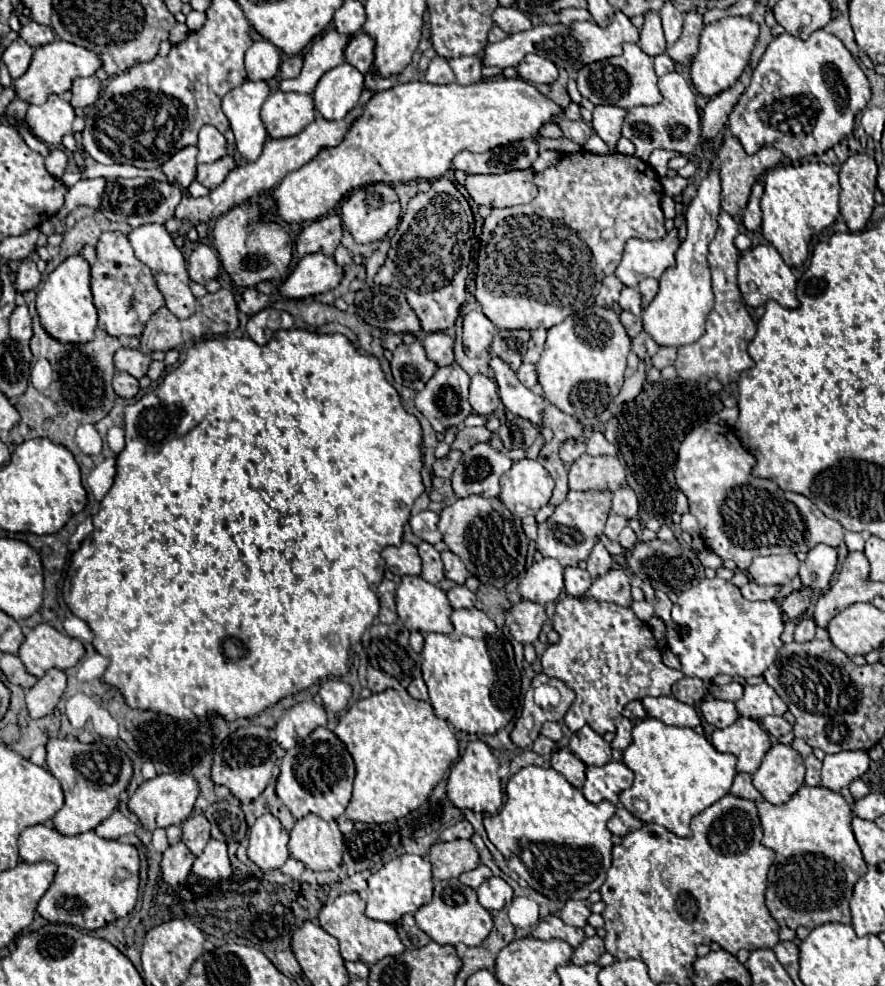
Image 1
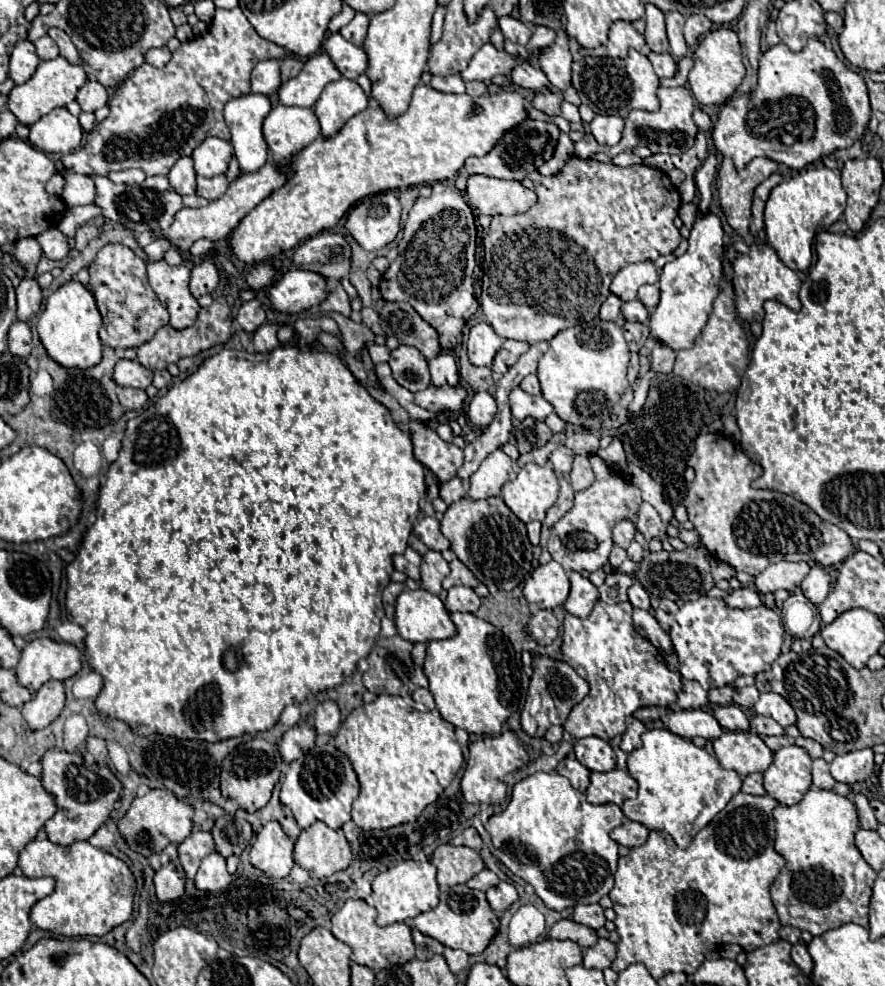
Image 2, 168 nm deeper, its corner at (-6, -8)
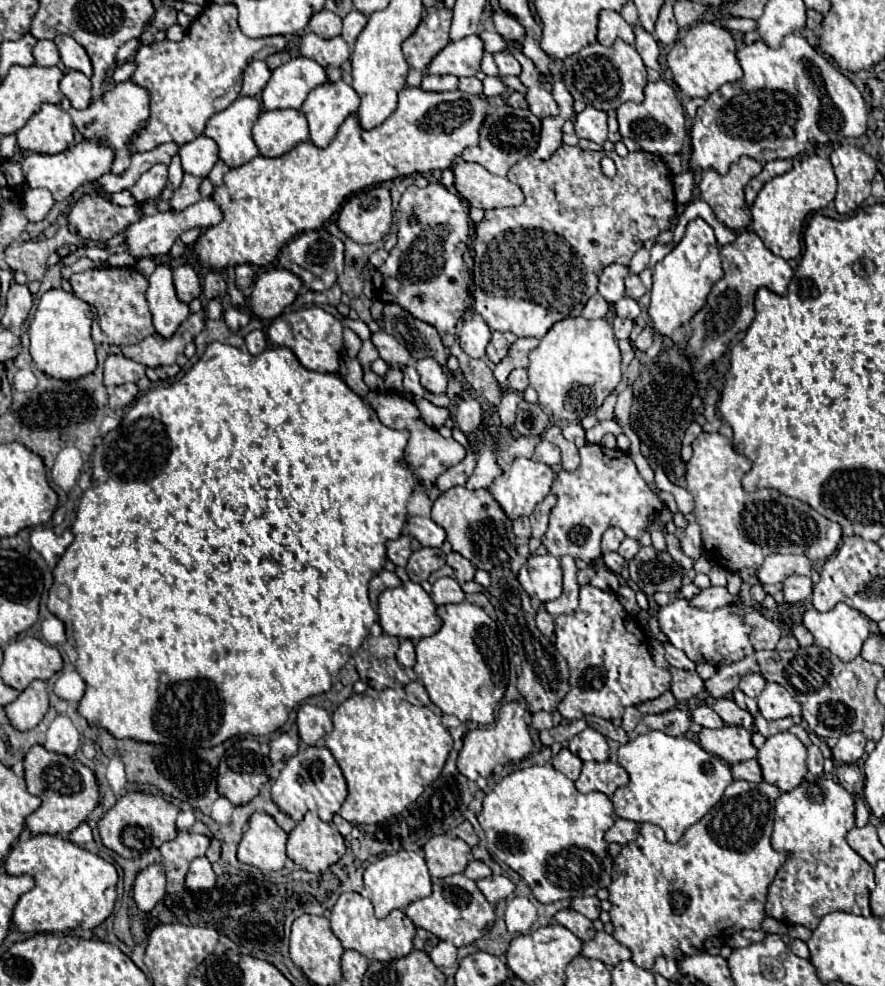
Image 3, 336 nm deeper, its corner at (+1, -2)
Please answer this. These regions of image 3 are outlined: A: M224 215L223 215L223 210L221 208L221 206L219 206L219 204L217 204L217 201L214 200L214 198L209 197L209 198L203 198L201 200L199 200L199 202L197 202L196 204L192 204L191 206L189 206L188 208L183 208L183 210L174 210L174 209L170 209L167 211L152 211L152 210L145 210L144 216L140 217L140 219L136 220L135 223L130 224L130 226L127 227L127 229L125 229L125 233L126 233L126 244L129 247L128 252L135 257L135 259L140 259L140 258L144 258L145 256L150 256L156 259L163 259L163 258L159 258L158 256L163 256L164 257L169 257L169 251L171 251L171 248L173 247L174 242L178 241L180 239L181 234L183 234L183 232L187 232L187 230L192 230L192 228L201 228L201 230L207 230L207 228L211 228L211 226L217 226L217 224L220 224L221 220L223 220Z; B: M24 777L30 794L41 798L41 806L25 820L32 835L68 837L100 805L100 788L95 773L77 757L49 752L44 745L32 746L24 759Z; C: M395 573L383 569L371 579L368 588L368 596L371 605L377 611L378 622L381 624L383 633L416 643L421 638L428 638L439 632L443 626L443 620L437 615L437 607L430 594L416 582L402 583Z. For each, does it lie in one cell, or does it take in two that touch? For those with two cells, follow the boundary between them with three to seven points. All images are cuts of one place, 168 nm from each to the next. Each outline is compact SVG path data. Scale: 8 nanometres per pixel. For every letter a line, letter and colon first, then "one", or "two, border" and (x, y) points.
A: one
B: one
C: two, border (402, 583), (396, 587), (386, 589), (378, 597), (375, 607)

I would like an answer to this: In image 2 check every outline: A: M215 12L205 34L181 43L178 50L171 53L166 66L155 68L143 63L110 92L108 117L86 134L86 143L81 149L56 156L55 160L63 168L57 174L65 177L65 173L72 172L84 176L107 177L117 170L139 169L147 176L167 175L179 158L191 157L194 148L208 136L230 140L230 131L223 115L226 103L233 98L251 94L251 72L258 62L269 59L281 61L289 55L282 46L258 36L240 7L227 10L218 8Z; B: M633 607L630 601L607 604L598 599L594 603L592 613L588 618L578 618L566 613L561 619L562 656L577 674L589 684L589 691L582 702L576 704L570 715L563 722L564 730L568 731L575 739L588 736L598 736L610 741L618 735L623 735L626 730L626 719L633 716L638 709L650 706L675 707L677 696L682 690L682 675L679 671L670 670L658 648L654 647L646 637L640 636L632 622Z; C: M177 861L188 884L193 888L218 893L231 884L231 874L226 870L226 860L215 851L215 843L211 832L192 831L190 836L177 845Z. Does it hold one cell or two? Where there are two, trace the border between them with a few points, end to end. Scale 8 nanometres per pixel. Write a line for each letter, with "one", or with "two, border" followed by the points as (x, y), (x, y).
A: one
B: one
C: two, border (214, 851), (200, 861), (193, 884)

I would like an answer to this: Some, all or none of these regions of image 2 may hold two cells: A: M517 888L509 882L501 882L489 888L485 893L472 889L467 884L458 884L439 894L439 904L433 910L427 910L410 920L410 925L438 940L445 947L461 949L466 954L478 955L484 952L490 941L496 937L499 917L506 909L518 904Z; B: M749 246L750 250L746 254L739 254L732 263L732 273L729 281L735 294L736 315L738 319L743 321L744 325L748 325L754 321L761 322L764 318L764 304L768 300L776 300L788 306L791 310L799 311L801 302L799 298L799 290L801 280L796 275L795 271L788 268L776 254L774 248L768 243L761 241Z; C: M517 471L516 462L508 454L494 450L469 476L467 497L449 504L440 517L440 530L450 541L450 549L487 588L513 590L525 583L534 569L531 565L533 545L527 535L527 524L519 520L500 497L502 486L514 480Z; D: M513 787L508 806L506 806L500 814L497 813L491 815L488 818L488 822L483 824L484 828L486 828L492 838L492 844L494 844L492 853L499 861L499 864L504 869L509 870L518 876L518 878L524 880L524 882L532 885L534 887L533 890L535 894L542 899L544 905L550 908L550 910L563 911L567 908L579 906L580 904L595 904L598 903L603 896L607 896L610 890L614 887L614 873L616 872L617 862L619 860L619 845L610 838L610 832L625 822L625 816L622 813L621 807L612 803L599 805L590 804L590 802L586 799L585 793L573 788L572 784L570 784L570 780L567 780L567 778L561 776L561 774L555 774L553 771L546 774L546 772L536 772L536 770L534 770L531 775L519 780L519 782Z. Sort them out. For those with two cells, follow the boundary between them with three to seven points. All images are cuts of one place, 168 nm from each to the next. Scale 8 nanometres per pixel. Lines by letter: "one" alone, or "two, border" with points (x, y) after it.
A: two, border (485, 893), (489, 906), (499, 916)
B: one
C: two, border (467, 497), (474, 499), (483, 499), (492, 495), (499, 497)
D: one

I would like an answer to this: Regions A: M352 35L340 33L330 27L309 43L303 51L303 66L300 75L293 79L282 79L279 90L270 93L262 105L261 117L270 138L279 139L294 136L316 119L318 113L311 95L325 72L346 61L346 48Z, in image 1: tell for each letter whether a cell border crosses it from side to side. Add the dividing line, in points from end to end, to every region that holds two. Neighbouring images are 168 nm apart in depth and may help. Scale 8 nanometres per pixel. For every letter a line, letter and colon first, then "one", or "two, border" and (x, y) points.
A: two, border (279, 89), (308, 93), (310, 95)

